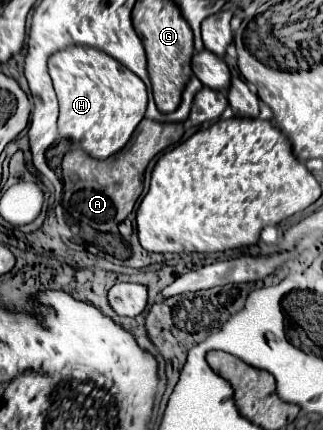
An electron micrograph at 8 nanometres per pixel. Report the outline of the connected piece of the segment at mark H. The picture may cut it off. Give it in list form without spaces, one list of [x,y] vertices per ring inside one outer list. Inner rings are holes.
[[[68,47],[48,61],[60,103],[58,135],[78,143],[90,157],[106,159],[120,151],[146,111],[146,85],[128,67],[94,47]]]

